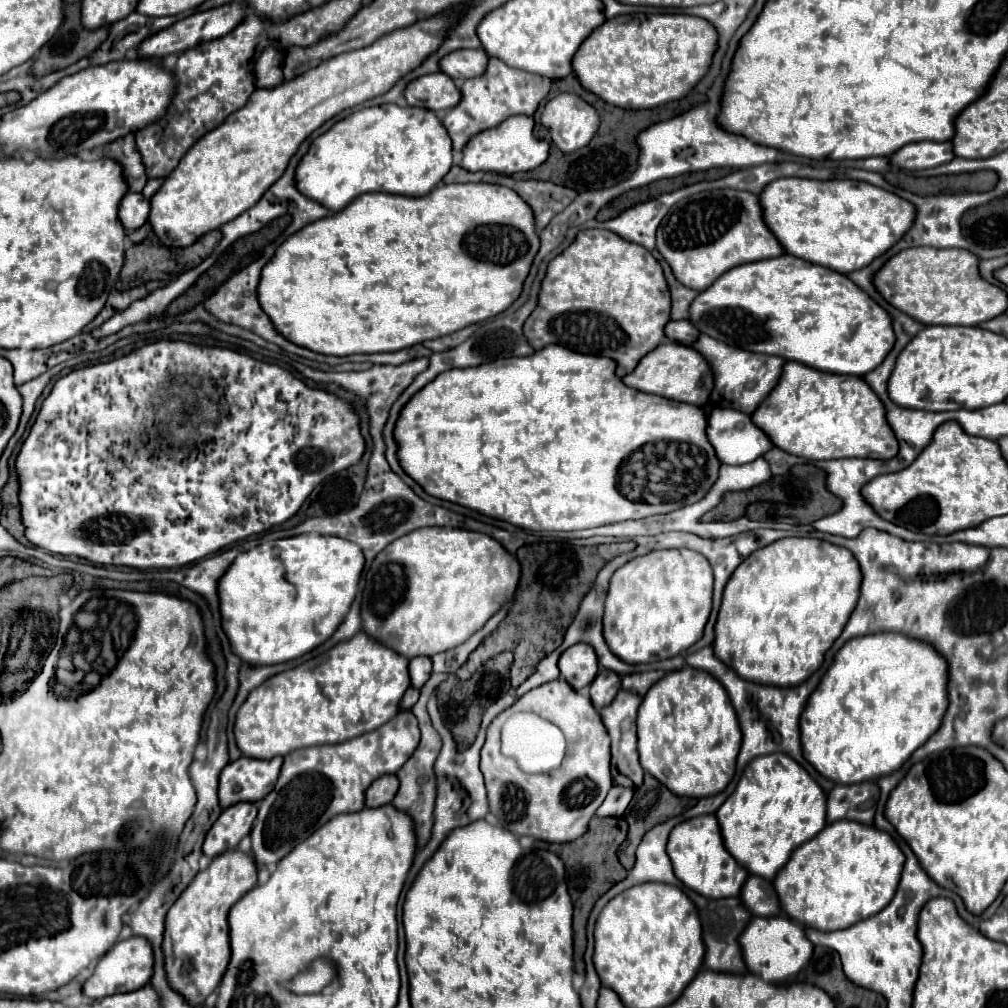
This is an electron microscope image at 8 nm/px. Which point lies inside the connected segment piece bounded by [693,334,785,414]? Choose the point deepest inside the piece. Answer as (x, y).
(743, 380)

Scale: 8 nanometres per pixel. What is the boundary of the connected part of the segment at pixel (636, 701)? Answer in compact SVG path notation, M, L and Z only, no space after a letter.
M621 690L621 694L617 694L617 698L609 706L605 706L605 710L601 710L605 728L611 736L611 754L613 754L611 772L615 776L615 784L621 784L621 786L627 786L627 788L637 788L643 782L643 768L639 764L637 734L635 734L635 720L637 720L637 710L639 710L641 700L643 698L637 692Z

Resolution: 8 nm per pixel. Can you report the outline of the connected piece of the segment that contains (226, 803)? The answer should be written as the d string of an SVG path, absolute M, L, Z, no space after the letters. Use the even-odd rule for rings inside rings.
M241 756L235 762L229 762L223 772L221 772L221 780L219 780L219 802L221 808L229 808L237 802L257 802L261 798L265 798L277 778L279 778L279 770L281 770L283 758L271 758L267 760L257 760L257 758L247 758Z

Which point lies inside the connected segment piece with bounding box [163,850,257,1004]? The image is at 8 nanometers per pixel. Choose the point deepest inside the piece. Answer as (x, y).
(196, 943)

